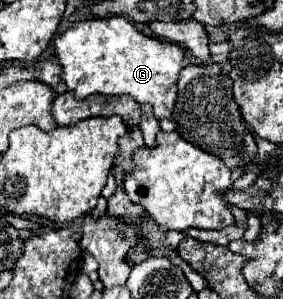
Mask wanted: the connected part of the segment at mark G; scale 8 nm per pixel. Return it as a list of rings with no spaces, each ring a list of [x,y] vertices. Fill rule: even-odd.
[[[122,16],[76,22],[54,40],[54,46],[56,58],[64,68],[62,80],[76,98],[88,98],[92,94],[128,94],[140,104],[152,104],[158,120],[172,118],[178,92],[176,82],[186,56],[184,48],[144,36]]]

